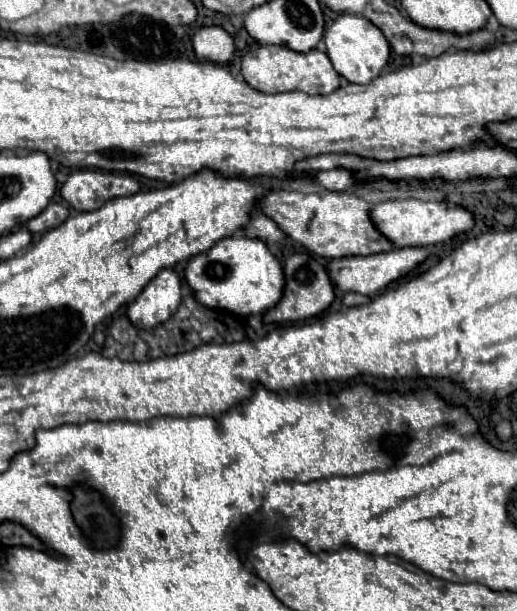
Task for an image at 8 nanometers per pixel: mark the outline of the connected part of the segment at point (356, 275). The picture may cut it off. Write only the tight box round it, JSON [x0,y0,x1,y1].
[328,248,426,296]

